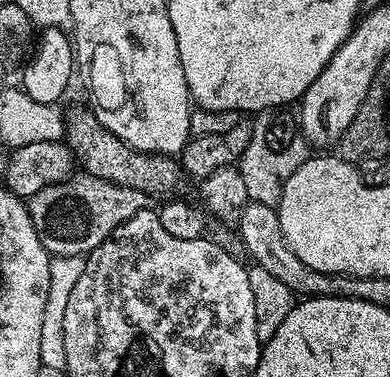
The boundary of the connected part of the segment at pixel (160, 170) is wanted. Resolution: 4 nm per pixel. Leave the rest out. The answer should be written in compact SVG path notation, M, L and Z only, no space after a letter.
M88 107L77 108L65 117L64 143L72 150L76 163L81 164L90 176L98 176L110 180L112 184L135 188L151 198L168 197L177 194L181 183L187 180L186 173L180 163L172 155L140 152L129 148L119 137L111 134L111 130L104 128L97 115Z

